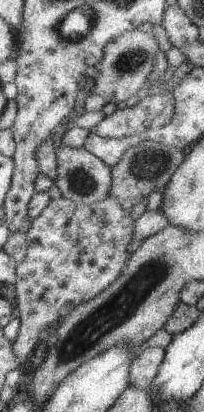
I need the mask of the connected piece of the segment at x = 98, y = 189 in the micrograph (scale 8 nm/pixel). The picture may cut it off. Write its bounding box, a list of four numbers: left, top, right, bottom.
[55,145,113,204]

